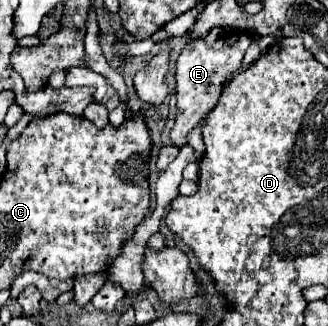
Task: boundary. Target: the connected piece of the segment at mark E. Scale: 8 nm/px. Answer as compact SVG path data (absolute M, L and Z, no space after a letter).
M230 32L220 36L212 46L206 44L204 38L192 38L188 42L188 46L182 50L182 54L178 56L176 62L176 96L178 96L178 114L176 114L176 124L174 130L170 132L170 140L176 146L184 146L186 144L186 134L198 124L198 120L216 106L218 96L222 92L222 84L226 80L226 76L234 70L240 68L242 56L248 50L248 46L252 42L258 42L260 50L266 52L276 38L272 36L250 36L248 32Z

